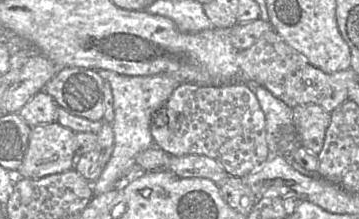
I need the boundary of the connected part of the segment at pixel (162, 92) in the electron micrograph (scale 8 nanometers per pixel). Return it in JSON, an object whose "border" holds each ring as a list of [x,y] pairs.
{"border":[[[96,70],[96,71],[98,71],[100,76],[105,81],[108,81],[110,83],[111,88],[112,88],[113,104],[114,104],[114,119],[112,122],[112,128],[113,128],[113,133],[114,133],[114,145],[113,145],[112,154],[111,154],[108,162],[106,163],[104,169],[102,170],[100,176],[98,177],[98,179],[94,183],[92,183],[92,189],[93,189],[94,195],[102,194],[102,193],[110,191],[114,188],[117,188],[118,186],[121,186],[125,181],[127,181],[127,180],[125,180],[127,177],[131,178],[132,176],[139,174],[140,172],[146,172],[146,171],[142,171],[142,170],[135,167],[135,156],[138,153],[140,153],[141,151],[144,151],[144,150],[151,148],[151,147],[155,147],[154,143],[153,143],[153,138],[151,135],[151,130],[150,130],[152,114],[155,111],[157,111],[158,109],[165,106],[166,102],[168,101],[171,94],[173,93],[174,89],[181,84],[175,78],[173,78],[169,75],[165,75],[165,74],[159,74],[159,75],[153,75],[153,76],[130,76],[130,75],[119,74],[119,73],[116,73],[114,71],[110,71],[110,70]]]}

